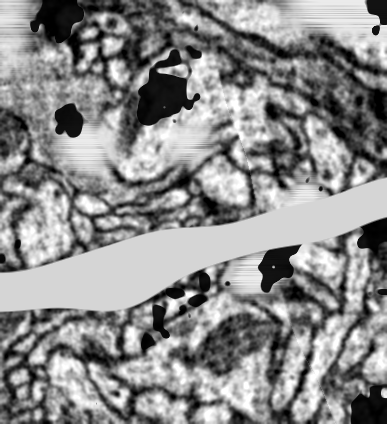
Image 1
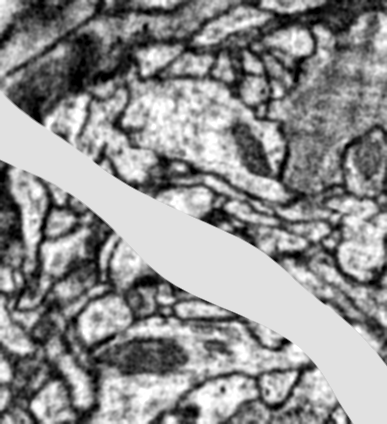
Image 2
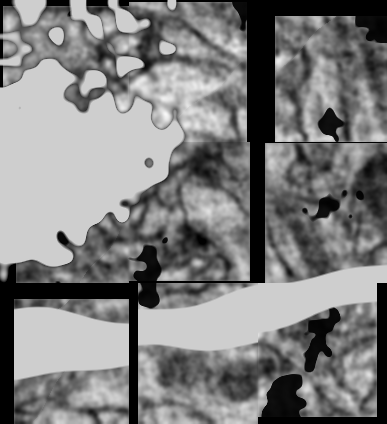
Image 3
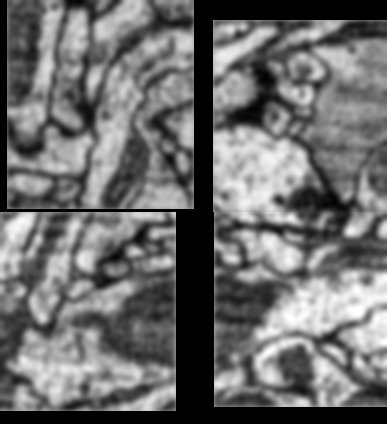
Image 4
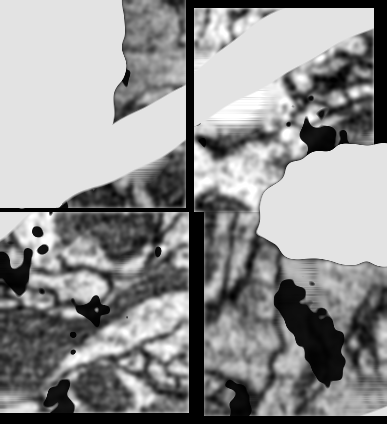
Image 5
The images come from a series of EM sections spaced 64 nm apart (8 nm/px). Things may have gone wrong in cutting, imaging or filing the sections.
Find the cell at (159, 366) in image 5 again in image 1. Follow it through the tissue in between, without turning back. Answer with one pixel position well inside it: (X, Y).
(37, 387)

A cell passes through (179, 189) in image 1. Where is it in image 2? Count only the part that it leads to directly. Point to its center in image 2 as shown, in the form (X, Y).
(240, 210)

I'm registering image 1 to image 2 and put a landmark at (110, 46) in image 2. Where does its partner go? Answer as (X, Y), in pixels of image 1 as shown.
(288, 67)

